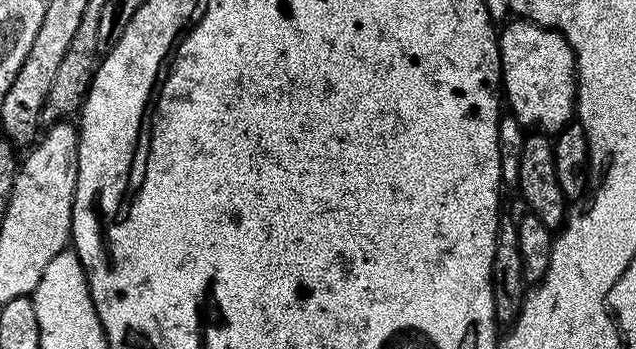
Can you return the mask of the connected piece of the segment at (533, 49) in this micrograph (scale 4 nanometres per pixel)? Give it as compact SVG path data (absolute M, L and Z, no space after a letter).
M514 18L506 26L498 32L498 49L509 115L515 116L523 129L557 134L576 116L578 62L572 46L568 46L561 32L533 24L531 20Z

